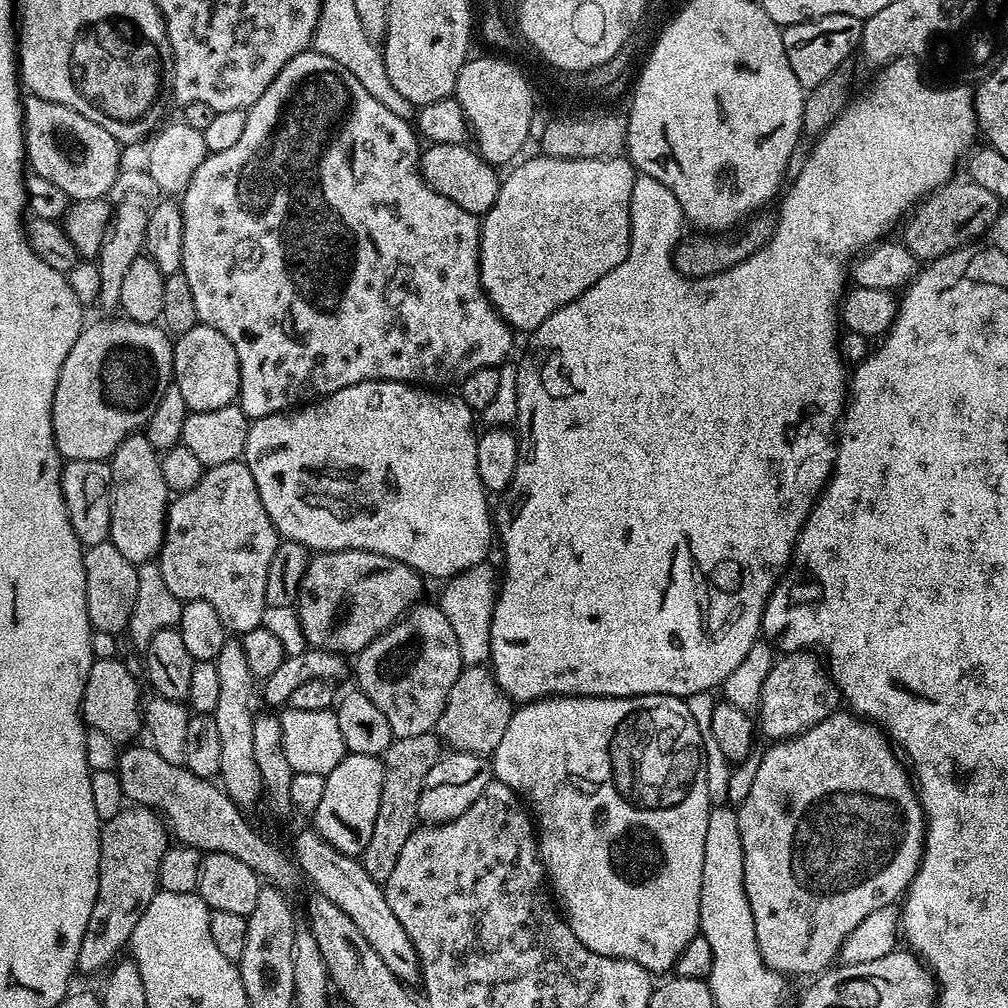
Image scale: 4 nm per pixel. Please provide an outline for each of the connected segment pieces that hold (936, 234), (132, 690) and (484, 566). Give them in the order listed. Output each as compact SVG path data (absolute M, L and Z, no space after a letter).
M953 178L942 187L928 193L903 221L902 243L914 254L917 261L936 260L956 248L971 245L980 239L988 227L1000 217L1002 202L990 190L978 186L967 178Z
M120 658L93 659L90 674L86 678L86 690L82 694L80 711L85 725L102 730L117 746L127 745L142 732L142 699L136 676L120 661Z
M482 563L472 567L468 571L462 571L458 575L451 577L442 592L438 606L449 619L450 626L453 627L454 638L458 641L459 656L467 667L481 667L490 659L490 622L493 618L493 608L496 605L496 593L498 591L498 576L489 567L489 563Z

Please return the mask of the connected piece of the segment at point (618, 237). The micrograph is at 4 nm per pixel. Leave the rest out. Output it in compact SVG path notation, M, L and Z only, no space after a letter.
M543 154L535 155L529 160L521 159L511 169L513 172L501 179L498 198L494 198L494 206L490 206L490 210L485 212L480 220L480 281L484 293L496 308L497 314L517 333L524 332L524 334L531 334L535 328L542 326L542 322L546 322L546 318L550 318L554 310L562 310L562 306L577 300L583 292L590 290L590 286L594 286L594 282L598 282L598 278L602 278L602 274L610 274L610 270L614 270L614 266L618 266L618 262L626 258L630 246L630 194L634 191L634 182L638 175L632 161L623 155L607 156L601 160L598 158L563 160Z

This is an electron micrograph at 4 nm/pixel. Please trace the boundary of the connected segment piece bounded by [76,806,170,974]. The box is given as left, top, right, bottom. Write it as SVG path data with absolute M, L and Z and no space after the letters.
M126 806L114 814L114 818L103 821L100 829L98 898L94 898L94 910L90 910L90 922L86 922L82 946L78 946L77 973L103 973L123 953L120 951L129 947L138 918L142 918L146 906L160 888L158 866L162 866L162 854L166 854L169 847L169 829L160 813L150 808Z

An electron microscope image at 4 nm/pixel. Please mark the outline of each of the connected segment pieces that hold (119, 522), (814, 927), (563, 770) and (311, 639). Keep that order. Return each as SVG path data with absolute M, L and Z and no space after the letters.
M147 435L127 436L110 457L112 466L112 517L108 539L134 565L155 561L164 541L170 493L162 478L161 453L150 446Z
M834 711L799 736L789 736L786 740L777 740L767 746L769 748L765 750L764 757L752 776L752 785L749 786L744 801L736 808L738 834L742 834L746 898L750 898L750 914L754 914L754 934L758 938L762 962L766 962L770 970L785 978L812 978L833 967L834 961L840 955L842 942L846 942L847 936L858 927L858 922L865 920L872 911L879 910L881 906L896 904L907 893L914 874L920 868L920 859L924 856L924 808L920 805L909 769L898 755L891 739L885 735L879 724L871 723L851 711Z
M646 694L645 696L545 696L542 700L532 700L529 704L520 704L513 711L510 718L510 726L506 726L506 734L502 734L502 742L498 742L498 746L490 754L490 763L493 777L503 782L506 786L510 786L510 790L520 797L534 817L534 824L538 829L540 860L544 864L547 883L550 885L551 891L554 893L555 899L562 909L562 915L567 920L570 930L574 930L578 942L582 942L582 946L586 946L590 950L594 950L594 954L638 962L638 966L642 966L647 972L653 974L659 974L659 972L671 973L678 962L678 954L682 954L682 950L686 950L686 942L690 942L690 938L694 938L700 931L702 862L706 859L706 822L708 821L710 811L710 803L708 804L710 785L706 778L706 770L704 769L702 734L698 734L698 726L694 723L694 717L690 715L687 699L679 696L667 696L666 694Z
M342 550L341 552L321 552L308 561L308 569L302 578L298 598L294 605L305 645L309 648L321 648L327 652L355 654L374 642L374 638L392 627L409 608L421 603L425 577L410 566L382 554L363 552L362 550Z

